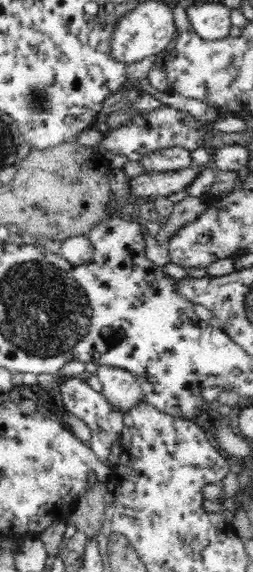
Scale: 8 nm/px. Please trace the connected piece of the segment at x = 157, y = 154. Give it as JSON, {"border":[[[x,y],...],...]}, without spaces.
{"border":[[[174,146],[145,153],[139,162],[142,164],[143,174],[151,175],[188,168],[194,163],[190,156],[188,149]]]}

